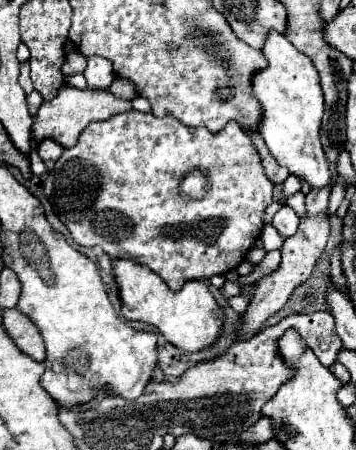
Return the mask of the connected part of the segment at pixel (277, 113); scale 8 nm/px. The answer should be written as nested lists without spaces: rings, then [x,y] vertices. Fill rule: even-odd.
[[[268,31],[262,55],[268,65],[252,73],[252,97],[262,105],[258,131],[282,167],[292,175],[304,177],[312,187],[326,187],[330,183],[330,171],[318,137],[324,99],[316,67],[278,31]]]

